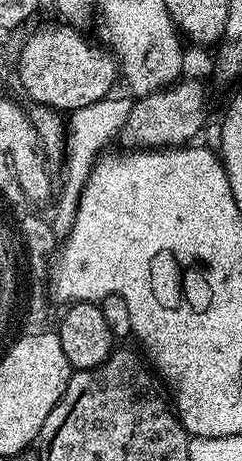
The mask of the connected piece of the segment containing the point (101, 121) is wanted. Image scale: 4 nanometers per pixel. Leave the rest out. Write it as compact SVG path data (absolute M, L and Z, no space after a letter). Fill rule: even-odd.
M106 97L98 103L87 105L83 109L75 109L67 119L67 134L65 137L65 176L59 179L59 192L56 194L57 208L51 216L54 233L64 237L71 233L71 225L75 225L75 213L79 209L79 201L83 189L87 185L87 177L91 177L93 162L110 146L112 139L120 136L123 125L127 125L127 117L131 114L131 102Z

